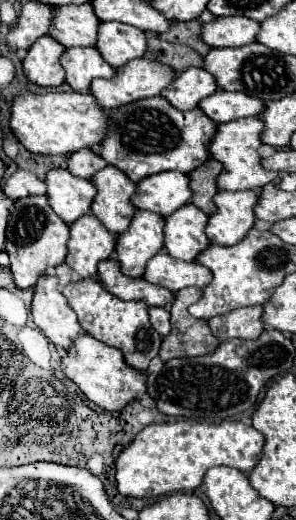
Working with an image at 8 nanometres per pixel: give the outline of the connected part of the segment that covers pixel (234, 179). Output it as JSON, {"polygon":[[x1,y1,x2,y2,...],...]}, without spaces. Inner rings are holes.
{"polygon":[[258,117,236,119,236,121,222,123,216,127,216,135,214,135,212,143,208,145,208,151,216,161,222,163,222,171,216,177,218,189,224,189,224,191,242,191,242,189,258,191,266,183,270,183,278,177,278,173,266,171,260,165,260,155,256,153,256,149,262,145,262,141,260,141,262,129,264,129,264,123]]}

